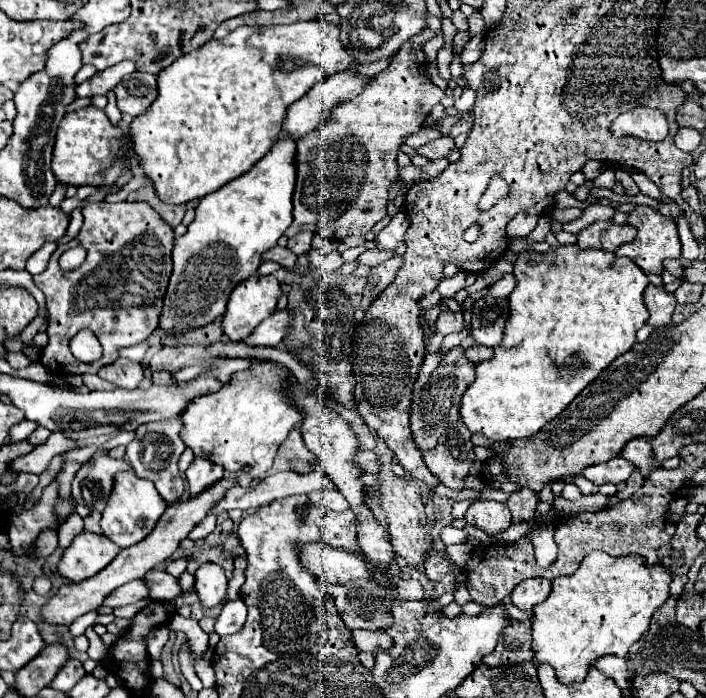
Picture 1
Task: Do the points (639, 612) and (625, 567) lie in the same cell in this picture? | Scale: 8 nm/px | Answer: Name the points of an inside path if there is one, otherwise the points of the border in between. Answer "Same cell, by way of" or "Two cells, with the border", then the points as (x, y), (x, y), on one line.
Same cell, by way of (630, 590)

